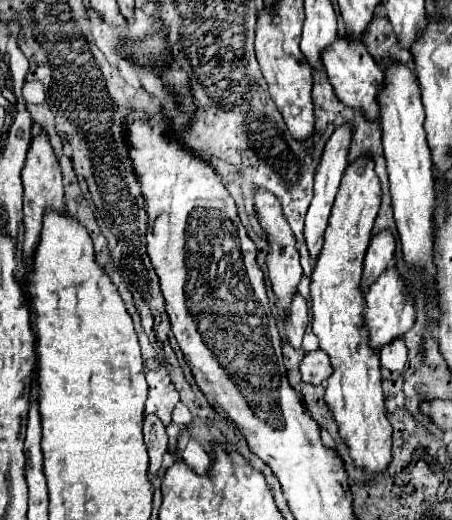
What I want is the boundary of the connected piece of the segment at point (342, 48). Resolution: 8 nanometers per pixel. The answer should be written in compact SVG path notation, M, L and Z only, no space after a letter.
M340 36L334 40L332 48L328 48L328 52L324 52L324 68L326 74L330 78L330 84L334 86L336 96L352 108L362 108L366 118L378 120L380 118L380 110L378 110L378 102L376 96L382 88L382 80L384 80L384 72L382 68L374 62L374 58L368 54L364 44L352 44L352 40L348 40L348 36Z

